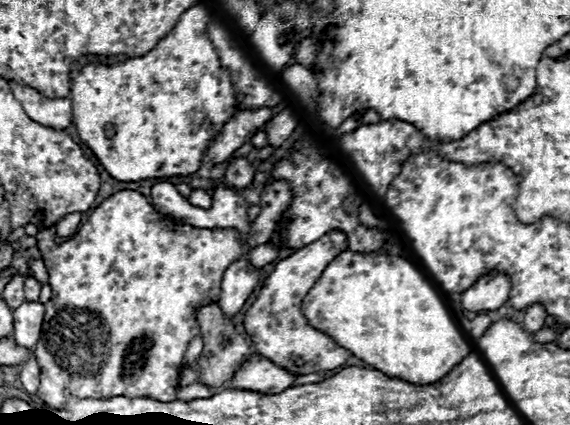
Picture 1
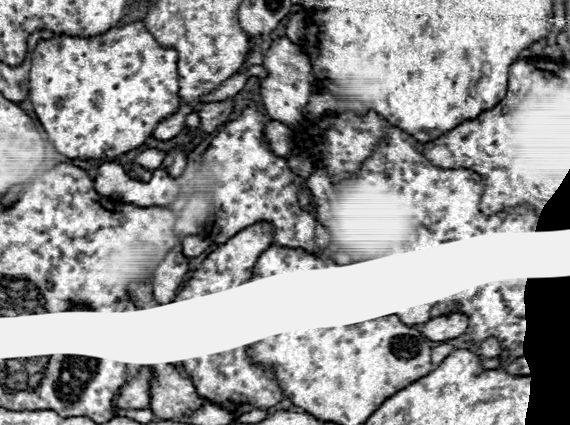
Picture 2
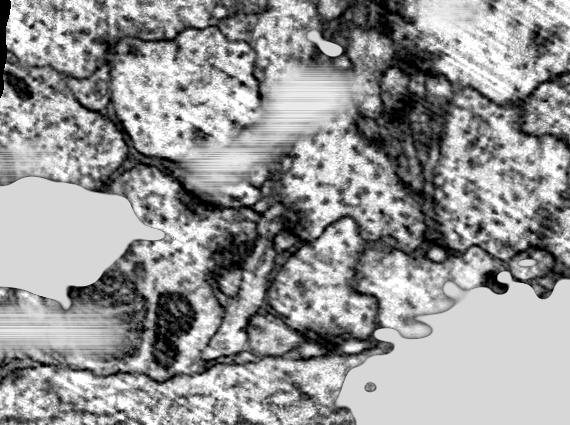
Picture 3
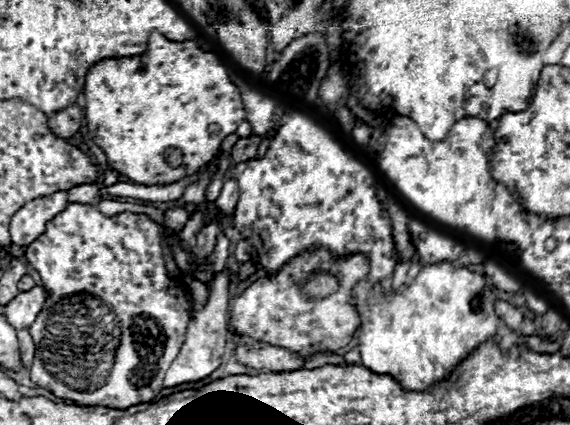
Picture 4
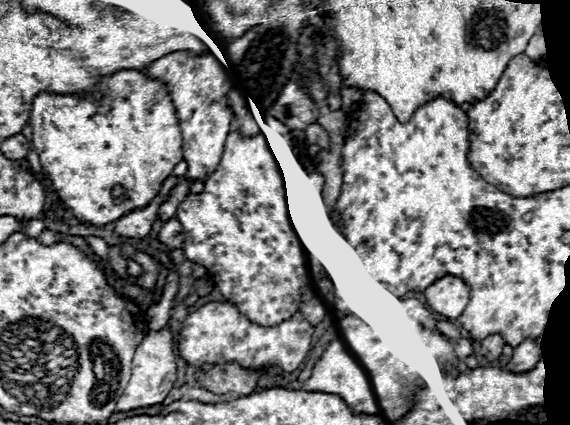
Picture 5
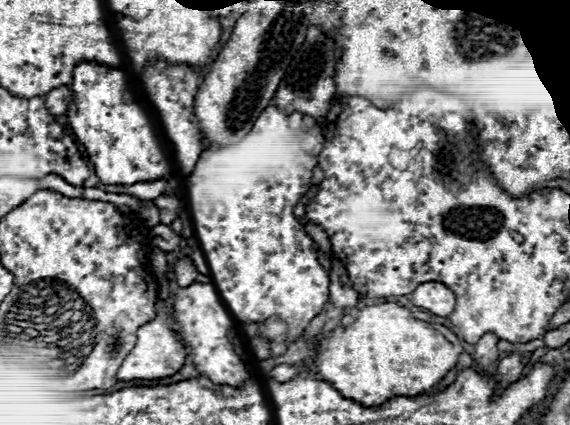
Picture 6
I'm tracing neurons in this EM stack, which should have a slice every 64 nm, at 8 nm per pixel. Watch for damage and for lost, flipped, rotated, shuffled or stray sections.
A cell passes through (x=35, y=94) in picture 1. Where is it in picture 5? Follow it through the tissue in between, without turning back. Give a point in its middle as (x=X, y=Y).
(x=16, y=147)

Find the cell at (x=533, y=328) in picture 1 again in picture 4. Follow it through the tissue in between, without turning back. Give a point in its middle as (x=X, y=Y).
(x=552, y=322)

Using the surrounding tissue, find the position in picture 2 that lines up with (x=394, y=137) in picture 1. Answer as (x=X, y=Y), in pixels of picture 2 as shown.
(x=372, y=123)

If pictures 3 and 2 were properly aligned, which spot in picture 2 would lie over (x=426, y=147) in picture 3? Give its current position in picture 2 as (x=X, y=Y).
(x=343, y=166)

